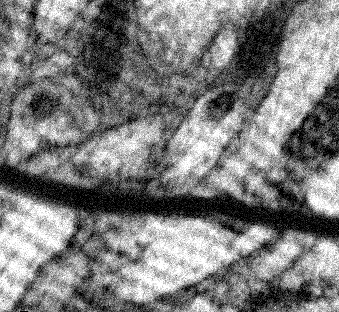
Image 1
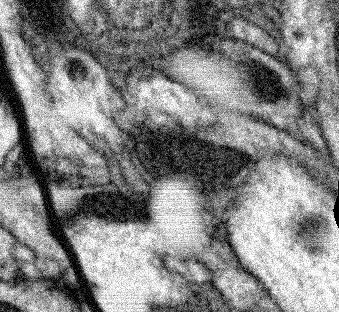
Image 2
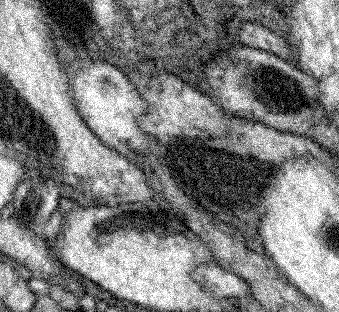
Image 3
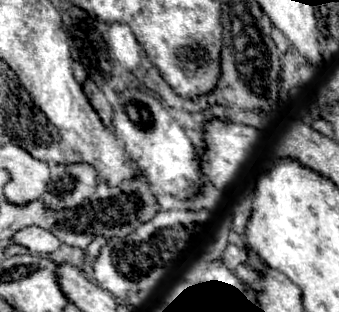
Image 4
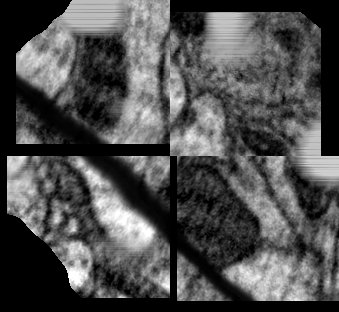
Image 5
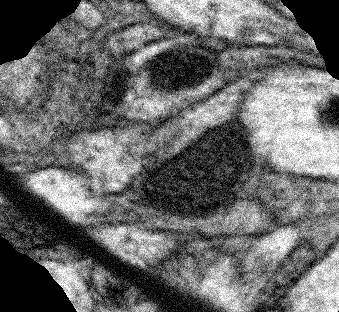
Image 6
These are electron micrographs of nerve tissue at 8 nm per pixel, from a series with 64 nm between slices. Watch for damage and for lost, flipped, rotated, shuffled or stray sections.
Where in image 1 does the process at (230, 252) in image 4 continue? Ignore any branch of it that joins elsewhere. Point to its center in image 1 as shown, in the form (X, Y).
(100, 262)

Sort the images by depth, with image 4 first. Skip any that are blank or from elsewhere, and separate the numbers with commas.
4, 1, 2, 3, 6, 5

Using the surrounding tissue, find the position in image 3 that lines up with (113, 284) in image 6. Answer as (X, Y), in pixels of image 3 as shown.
(29, 208)

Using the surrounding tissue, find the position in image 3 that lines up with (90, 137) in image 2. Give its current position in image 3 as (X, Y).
(127, 153)

